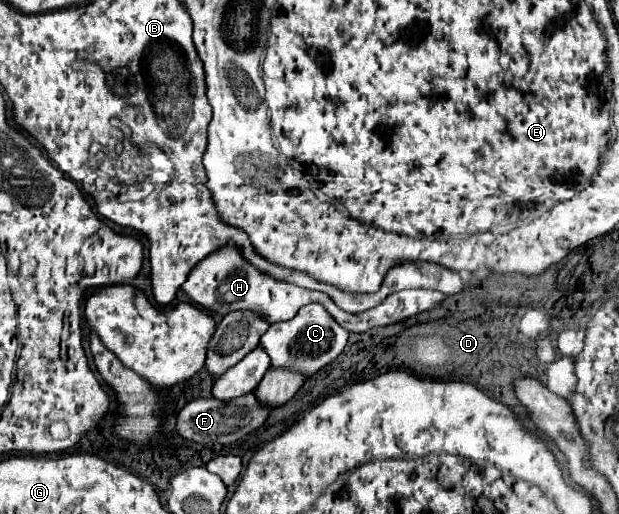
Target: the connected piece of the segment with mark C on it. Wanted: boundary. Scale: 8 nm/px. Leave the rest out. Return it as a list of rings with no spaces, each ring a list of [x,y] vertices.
[[[309,304],[301,308],[301,312],[297,312],[293,320],[271,324],[269,330],[261,336],[259,346],[269,354],[271,368],[285,368],[303,376],[311,376],[343,352],[347,338],[349,338],[349,332],[345,332],[329,316],[329,312],[321,308],[321,304]]]

